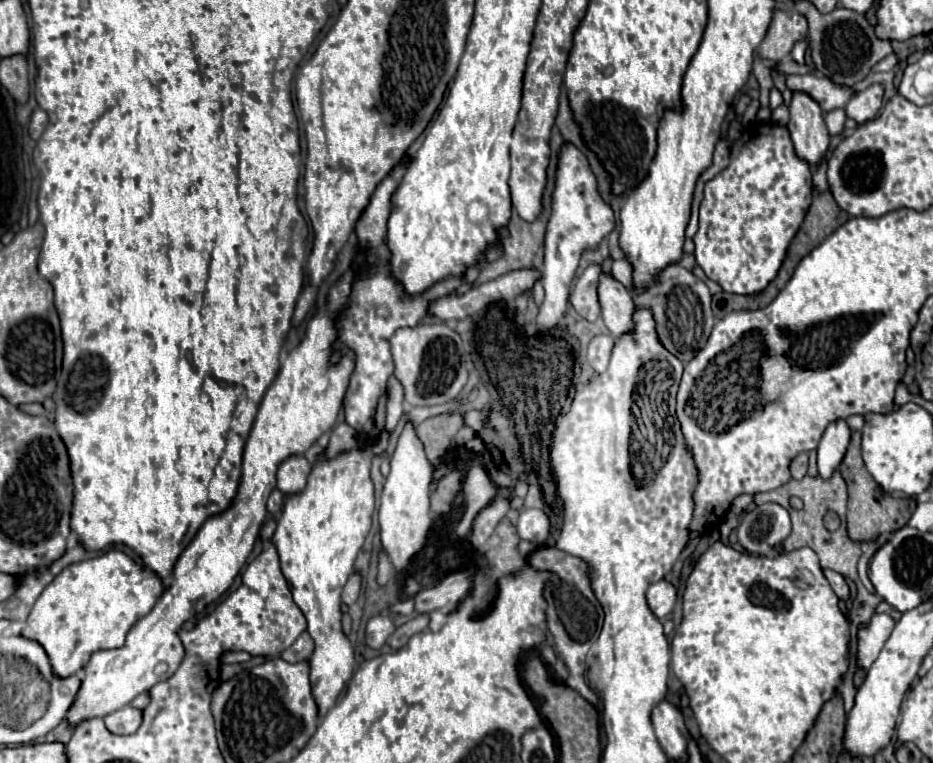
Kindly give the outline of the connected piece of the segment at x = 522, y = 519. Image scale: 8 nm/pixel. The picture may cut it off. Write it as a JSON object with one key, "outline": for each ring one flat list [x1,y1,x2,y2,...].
{"outline":[[523,508,517,522,517,532,523,540,543,542,549,534,549,518,539,508]]}

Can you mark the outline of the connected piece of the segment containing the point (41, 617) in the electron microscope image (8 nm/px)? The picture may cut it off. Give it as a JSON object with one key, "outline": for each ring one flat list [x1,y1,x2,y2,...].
{"outline":[[109,550,97,558,67,566,37,598,21,636,39,642,59,678,81,670,93,652,125,644,129,628,143,618,163,592,159,578,135,564,125,552]]}

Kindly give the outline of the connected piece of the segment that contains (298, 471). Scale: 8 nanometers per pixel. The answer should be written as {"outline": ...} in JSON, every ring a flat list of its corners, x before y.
{"outline":[[289,456,277,470,277,488,283,494,295,494,297,490,303,490,309,470,311,464,305,456]]}

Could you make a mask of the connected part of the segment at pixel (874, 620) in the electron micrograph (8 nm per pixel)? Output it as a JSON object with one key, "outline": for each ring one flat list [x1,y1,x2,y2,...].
{"outline":[[873,614,867,626,859,626,859,634,857,634,859,666,863,666,867,670,875,662,883,644,887,642,889,634,893,632,893,626,895,626,895,622,889,614]]}

